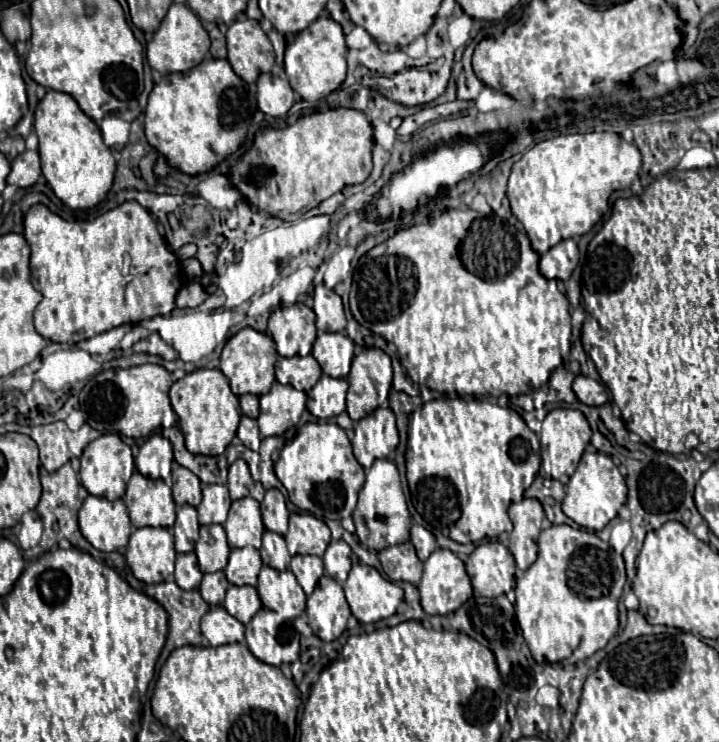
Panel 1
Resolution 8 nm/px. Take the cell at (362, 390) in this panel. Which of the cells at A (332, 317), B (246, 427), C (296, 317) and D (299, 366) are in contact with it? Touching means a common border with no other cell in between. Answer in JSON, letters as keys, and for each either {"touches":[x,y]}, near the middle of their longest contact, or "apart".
{"A":"apart","B":"apart","C":"apart","D":"apart"}

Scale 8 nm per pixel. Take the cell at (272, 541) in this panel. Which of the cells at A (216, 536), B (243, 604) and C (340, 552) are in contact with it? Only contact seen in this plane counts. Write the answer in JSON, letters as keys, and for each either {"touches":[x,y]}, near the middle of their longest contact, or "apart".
{"A":"apart","B":"apart","C":"apart"}

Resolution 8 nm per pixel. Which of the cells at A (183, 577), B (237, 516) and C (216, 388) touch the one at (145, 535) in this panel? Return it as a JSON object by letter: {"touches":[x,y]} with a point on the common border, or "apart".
{"A":{"touches":[174,565]},"B":"apart","C":"apart"}

